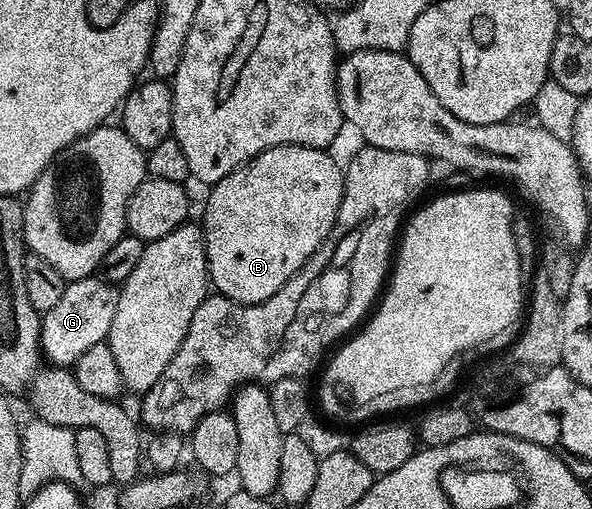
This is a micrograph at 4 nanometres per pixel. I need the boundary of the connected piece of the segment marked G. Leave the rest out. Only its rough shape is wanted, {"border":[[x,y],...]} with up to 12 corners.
{"border":[[99,275],[68,282],[42,314],[40,350],[72,366],[106,342],[119,289]]}

